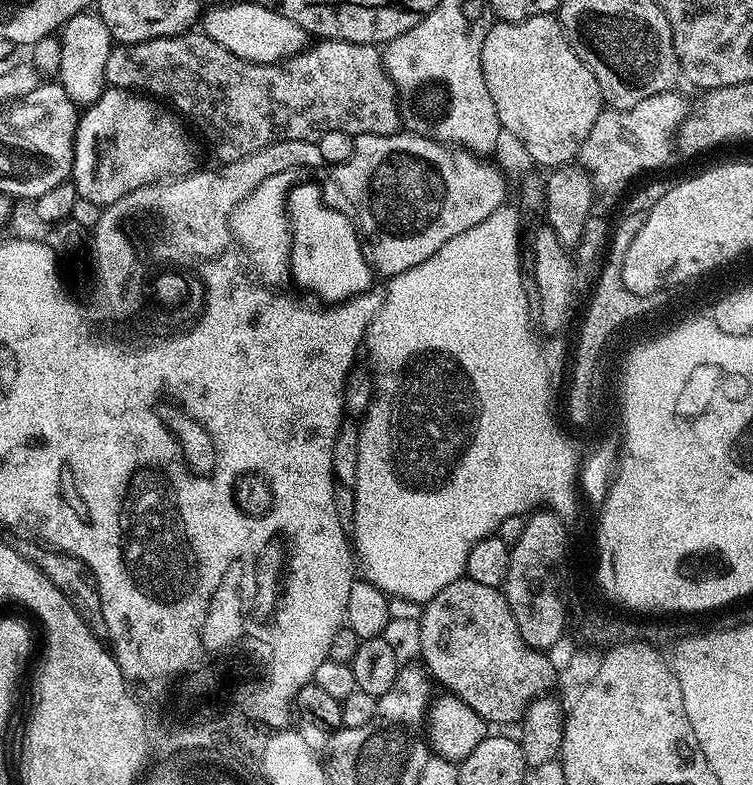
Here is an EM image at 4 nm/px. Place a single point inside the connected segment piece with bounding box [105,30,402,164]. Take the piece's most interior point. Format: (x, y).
(241, 107)

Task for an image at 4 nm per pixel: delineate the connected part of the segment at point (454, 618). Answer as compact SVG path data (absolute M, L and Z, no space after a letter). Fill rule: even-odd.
M461 578L450 582L450 586L446 586L446 590L442 590L438 594L434 594L434 598L423 605L420 617L421 628L421 650L419 659L424 662L427 675L431 677L433 681L436 680L441 684L442 689L447 690L451 695L454 695L462 700L467 706L479 714L484 721L487 721L489 725L494 724L512 724L520 722L524 717L524 712L529 706L531 706L533 700L537 697L543 697L548 687L552 683L556 684L558 680L558 671L548 661L547 655L539 648L532 648L524 641L523 634L520 633L520 621L515 614L510 610L508 600L504 597L503 591L494 586L482 586L479 582L474 582L467 578Z

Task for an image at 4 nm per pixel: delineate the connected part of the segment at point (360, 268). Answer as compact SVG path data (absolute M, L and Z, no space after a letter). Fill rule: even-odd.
M293 183L288 192L288 219L292 230L292 282L297 289L313 292L318 299L324 300L320 302L339 302L373 287L374 273L364 261L356 227L338 210L324 203L319 183Z

